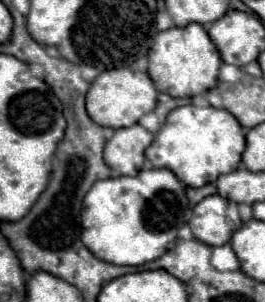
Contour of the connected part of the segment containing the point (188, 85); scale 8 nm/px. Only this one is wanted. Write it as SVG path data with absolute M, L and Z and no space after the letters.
M189 24L185 28L169 28L159 32L149 50L149 76L155 82L155 88L175 98L199 96L215 88L219 80L219 68L221 56L201 24Z

